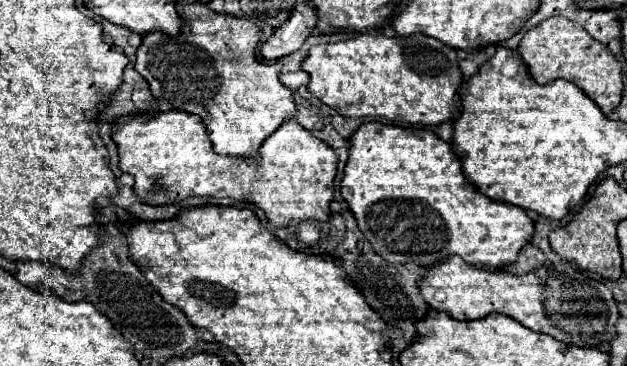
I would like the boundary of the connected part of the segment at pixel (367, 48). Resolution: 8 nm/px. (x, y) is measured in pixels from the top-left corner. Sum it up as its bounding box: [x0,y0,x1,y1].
[301,34,463,128]

